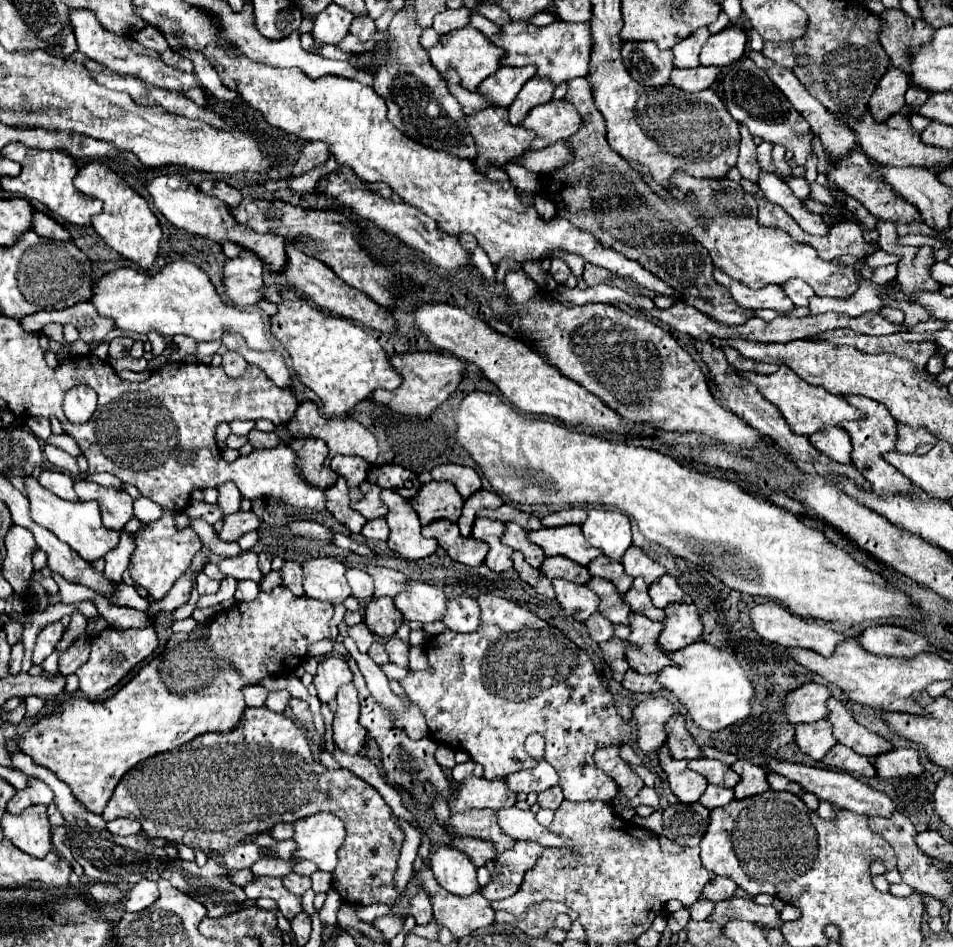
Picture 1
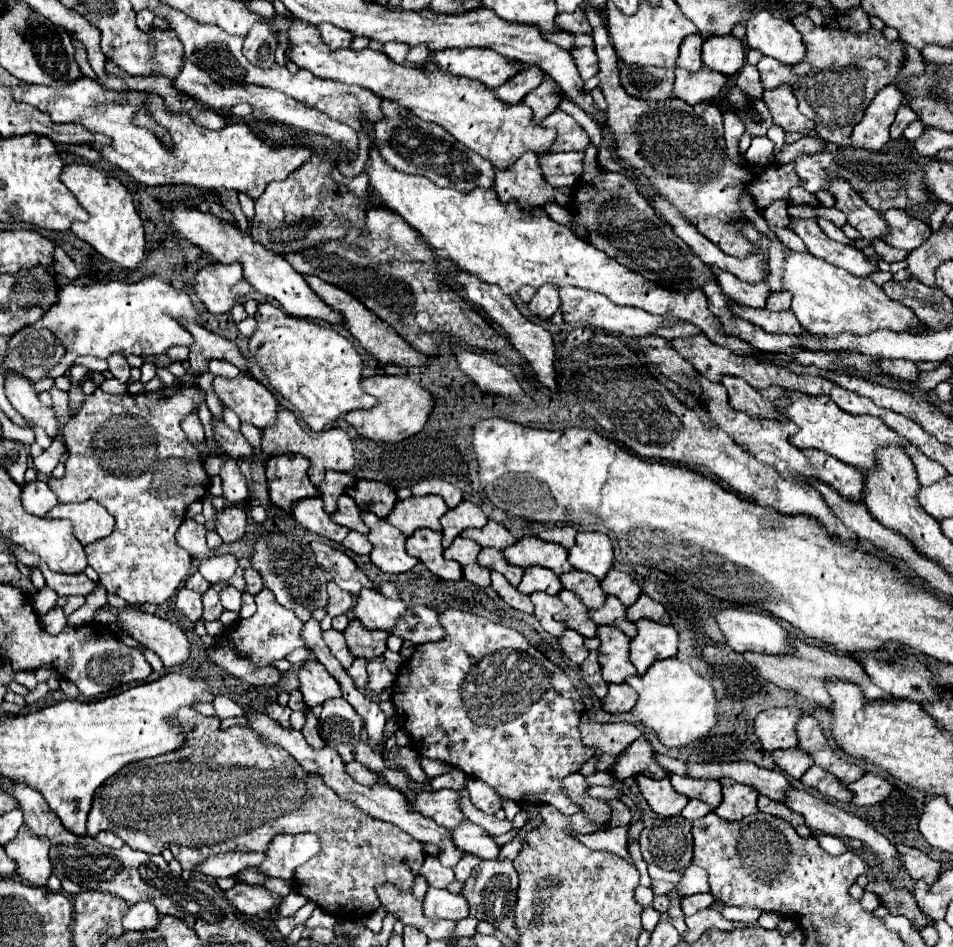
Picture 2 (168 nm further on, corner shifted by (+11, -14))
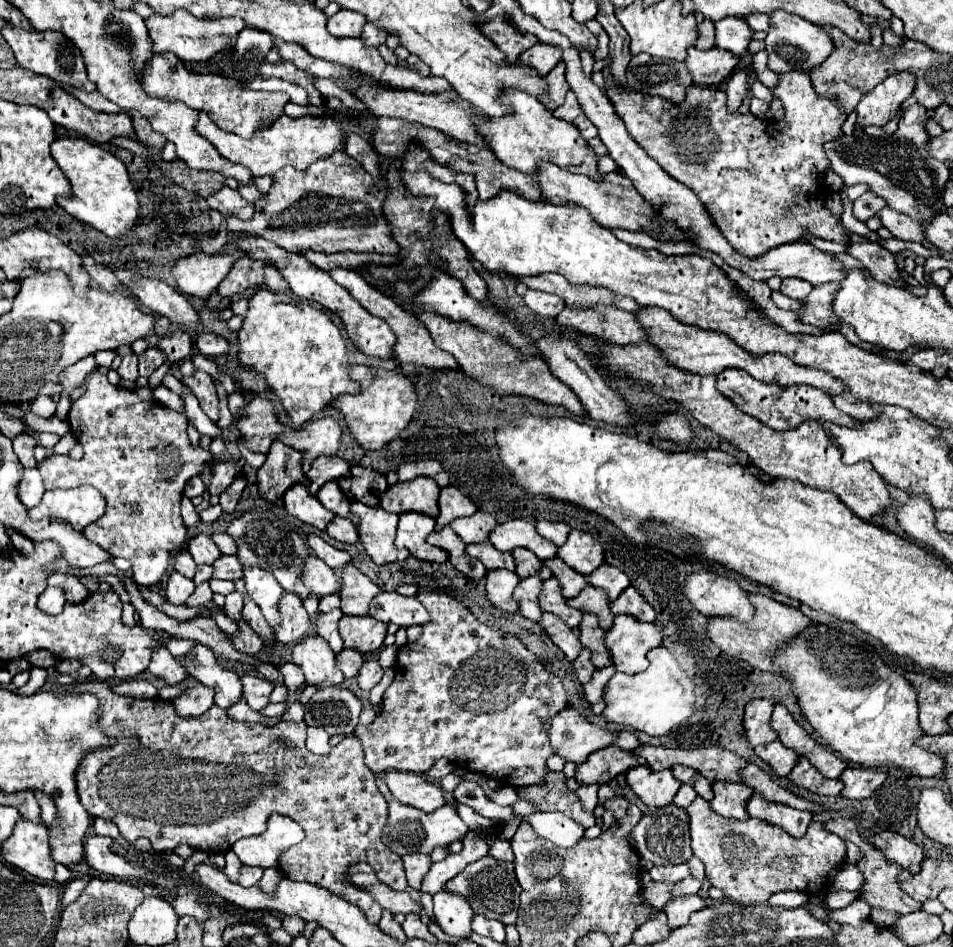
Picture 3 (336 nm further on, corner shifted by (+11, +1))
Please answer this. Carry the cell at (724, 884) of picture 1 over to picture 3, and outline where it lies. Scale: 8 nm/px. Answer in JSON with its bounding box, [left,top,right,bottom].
[671,875,701,897]

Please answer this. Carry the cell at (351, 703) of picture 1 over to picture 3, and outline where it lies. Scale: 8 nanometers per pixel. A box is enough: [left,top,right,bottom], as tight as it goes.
[305,687,361,735]

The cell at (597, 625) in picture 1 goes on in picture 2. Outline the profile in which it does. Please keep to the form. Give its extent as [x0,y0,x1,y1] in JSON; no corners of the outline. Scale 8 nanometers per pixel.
[559,630,589,664]

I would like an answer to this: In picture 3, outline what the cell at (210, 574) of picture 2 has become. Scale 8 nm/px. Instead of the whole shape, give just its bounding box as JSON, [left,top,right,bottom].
[187,533,221,565]

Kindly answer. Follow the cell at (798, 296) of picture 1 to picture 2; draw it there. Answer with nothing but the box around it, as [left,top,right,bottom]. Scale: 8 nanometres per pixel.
[767,292,789,312]

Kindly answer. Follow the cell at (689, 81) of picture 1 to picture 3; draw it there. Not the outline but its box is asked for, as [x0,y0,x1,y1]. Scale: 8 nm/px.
[685,47,739,87]

